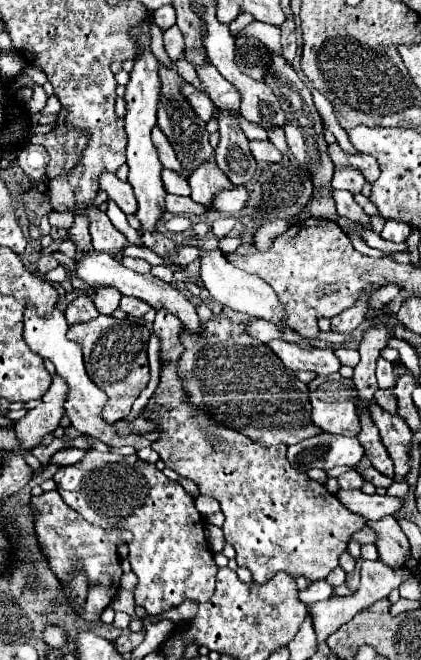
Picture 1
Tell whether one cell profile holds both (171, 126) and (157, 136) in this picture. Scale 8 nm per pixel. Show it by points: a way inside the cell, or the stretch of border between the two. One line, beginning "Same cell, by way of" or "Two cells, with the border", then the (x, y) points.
Two cells, with the border (157, 126), (167, 136), (179, 161), (182, 161), (185, 169), (188, 169), (189, 175)

